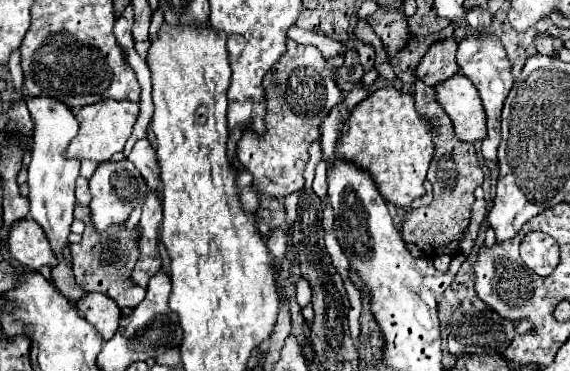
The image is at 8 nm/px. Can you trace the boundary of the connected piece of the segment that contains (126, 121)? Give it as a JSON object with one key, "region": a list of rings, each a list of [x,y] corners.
{"region":[[[103,99],[99,103],[81,107],[75,115],[75,119],[79,123],[79,133],[67,147],[69,159],[81,159],[81,161],[91,159],[91,161],[97,161],[97,163],[109,161],[113,153],[123,151],[125,141],[131,135],[131,129],[135,125],[137,115],[139,115],[139,103],[131,103],[131,101]]]}

